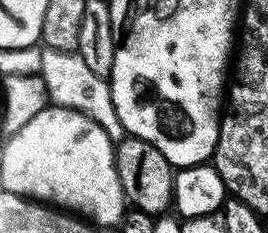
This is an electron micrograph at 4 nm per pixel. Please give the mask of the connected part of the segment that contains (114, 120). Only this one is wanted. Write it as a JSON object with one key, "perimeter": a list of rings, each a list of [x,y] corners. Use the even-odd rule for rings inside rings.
{"perimeter":[[[47,48],[44,53],[39,60],[37,73],[44,80],[48,101],[56,108],[72,108],[85,114],[93,122],[97,122],[97,126],[101,126],[105,134],[109,134],[111,141],[118,142],[124,139],[121,118],[117,118],[117,110],[113,106],[110,83],[104,77],[93,74],[85,58],[81,58],[78,52],[62,52]]]}

